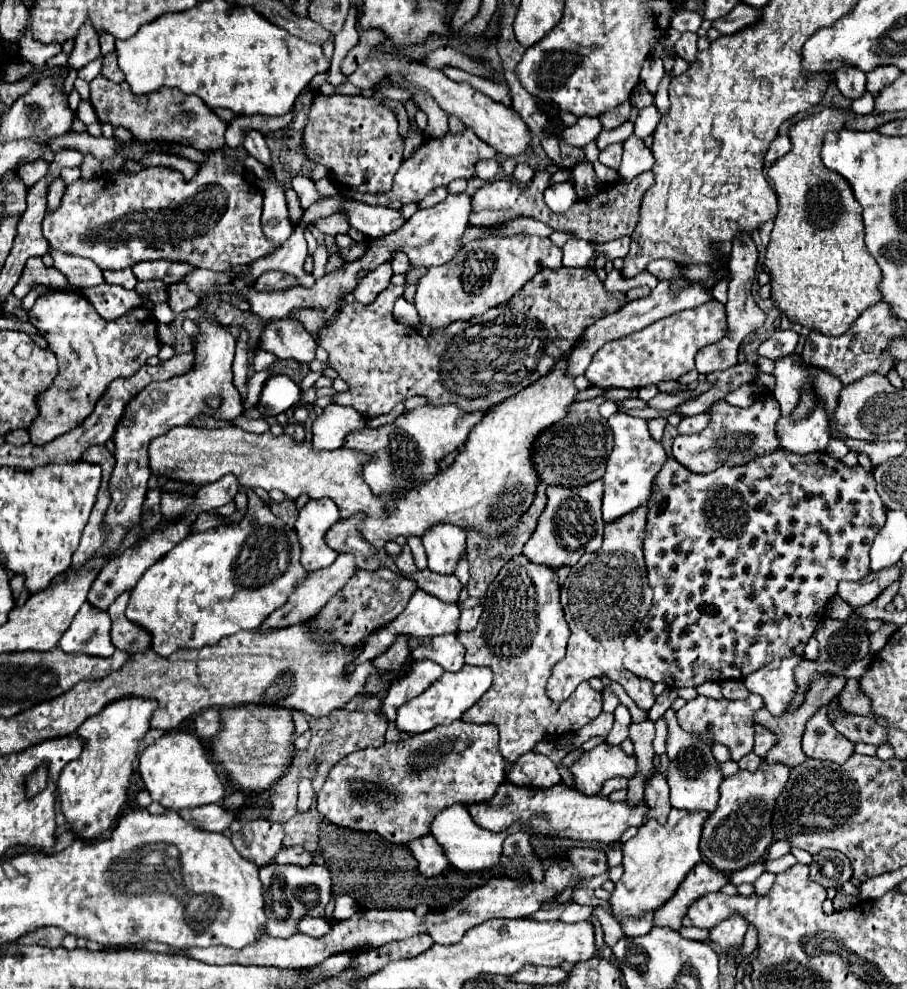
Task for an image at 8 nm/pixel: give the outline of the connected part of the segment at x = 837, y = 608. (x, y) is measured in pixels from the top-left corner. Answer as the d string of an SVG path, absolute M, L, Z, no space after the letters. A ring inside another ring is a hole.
M840 596L832 598L832 602L828 602L828 616L830 618L848 618L850 612L852 612L852 608Z

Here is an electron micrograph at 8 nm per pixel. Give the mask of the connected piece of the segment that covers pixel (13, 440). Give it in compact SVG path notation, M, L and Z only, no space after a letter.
M14 430L12 434L6 434L4 438L8 444L14 444L14 446L24 446L30 442L30 434L26 430Z

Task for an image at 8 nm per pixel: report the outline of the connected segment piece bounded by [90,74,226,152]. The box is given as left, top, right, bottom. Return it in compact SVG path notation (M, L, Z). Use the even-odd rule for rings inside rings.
M98 74L90 82L90 102L96 108L100 122L112 122L114 126L124 126L140 142L154 138L186 144L202 152L224 146L226 122L220 120L198 96L182 94L180 88L160 88L156 92L136 96L130 90L128 82L114 84L106 76Z

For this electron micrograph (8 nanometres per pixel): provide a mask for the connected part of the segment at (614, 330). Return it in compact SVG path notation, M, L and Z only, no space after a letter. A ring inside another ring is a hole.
M662 280L662 282L658 282L658 286L646 298L632 300L624 308L620 308L618 312L608 314L608 316L600 318L596 324L588 326L584 330L584 334L578 338L578 342L572 346L572 350L562 358L566 362L566 374L572 376L572 378L584 374L584 370L588 368L588 364L592 360L592 354L598 352L606 342L618 340L618 338L624 338L624 336L636 332L636 330L642 330L642 326L648 326L650 322L656 322L656 320L660 320L660 318L664 318L668 314L674 314L674 312L680 312L680 310L686 310L686 308L696 308L696 306L702 306L702 304L714 300L712 290L704 288L704 284L700 284L700 282L692 282L690 286L686 284L678 292L674 292L670 286L672 286L670 280Z

